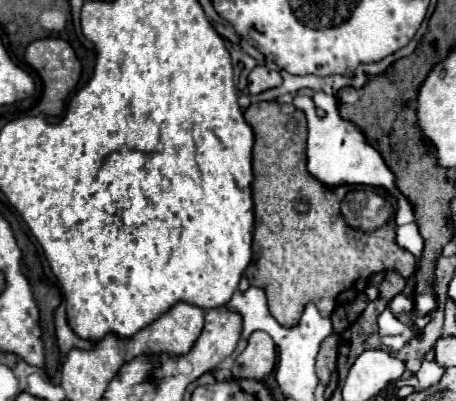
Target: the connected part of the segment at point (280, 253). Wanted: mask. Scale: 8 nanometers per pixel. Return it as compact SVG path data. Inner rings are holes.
M254 102L244 110L244 118L254 130L254 242L246 276L252 284L264 288L270 312L282 326L298 322L306 306L304 298L314 302L318 312L328 318L334 308L356 300L372 274L396 270L404 278L410 278L416 272L414 254L396 244L394 220L374 234L352 232L340 216L340 200L348 192L348 186L328 188L308 174L308 126L302 110L294 104ZM296 202L308 202L308 210L296 212Z

